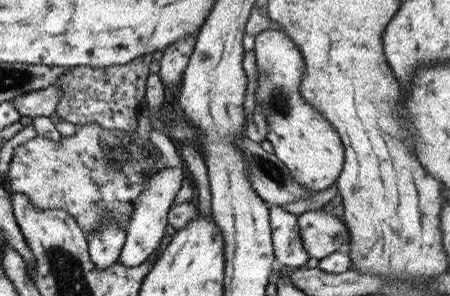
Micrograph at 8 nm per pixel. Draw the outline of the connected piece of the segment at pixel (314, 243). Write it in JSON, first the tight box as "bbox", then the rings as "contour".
{"bbox":[296,209,348,259],"contour":[[[322,209],[301,213],[296,222],[303,250],[313,259],[342,250],[348,241],[343,221]]]}

